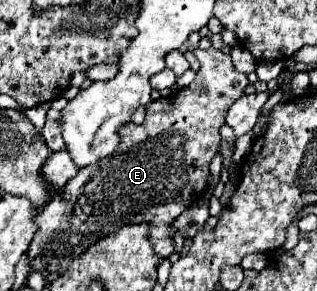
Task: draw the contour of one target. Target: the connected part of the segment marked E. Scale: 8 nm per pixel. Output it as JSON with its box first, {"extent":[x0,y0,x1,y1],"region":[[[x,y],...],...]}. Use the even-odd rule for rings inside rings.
{"extent":[27,47,249,273],"region":[[[213,47],[205,51],[195,49],[193,53],[201,63],[193,83],[167,99],[149,103],[141,125],[131,121],[123,125],[119,129],[119,149],[103,157],[103,161],[79,169],[61,189],[59,197],[47,203],[35,217],[39,229],[27,251],[33,271],[65,273],[99,237],[141,221],[149,223],[151,243],[157,255],[169,257],[175,251],[169,227],[205,195],[209,187],[209,163],[221,143],[219,129],[225,125],[227,109],[249,85],[247,75],[233,67],[231,55]]]}

